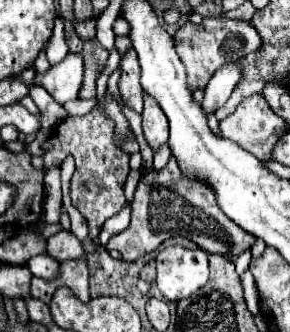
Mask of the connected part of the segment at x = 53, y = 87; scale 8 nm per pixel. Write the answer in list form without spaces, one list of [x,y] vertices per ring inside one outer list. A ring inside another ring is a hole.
[[[68,52],[68,56],[60,64],[50,66],[44,74],[36,72],[34,84],[44,86],[48,94],[60,104],[76,100],[82,84],[82,56]]]

